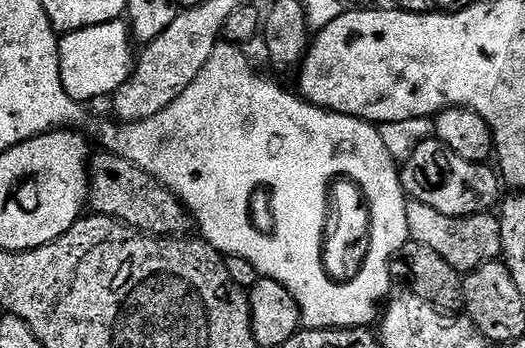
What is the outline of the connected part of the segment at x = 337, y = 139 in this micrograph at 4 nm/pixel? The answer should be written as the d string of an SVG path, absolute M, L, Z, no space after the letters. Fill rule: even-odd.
M219 42L204 70L196 74L192 86L188 86L172 106L135 124L113 119L104 121L98 128L101 147L140 166L140 170L166 185L167 190L182 201L196 228L202 231L199 232L201 239L223 257L244 258L256 266L259 277L267 276L283 284L295 298L307 331L369 327L377 321L381 304L389 297L390 260L401 253L403 246L411 243L406 213L408 197L402 188L399 165L394 165L392 157L399 160L409 157L420 141L433 135L433 121L408 119L386 123L378 129L369 120L327 112L325 108L306 103L293 91L285 92L276 81L261 76L242 52L245 51L239 45ZM337 172L349 172L362 181L365 193L373 203L373 245L372 250L368 250L369 261L347 279L350 281L342 283L335 283L335 279L319 267L316 243L316 234L322 224L323 189L328 177Z

